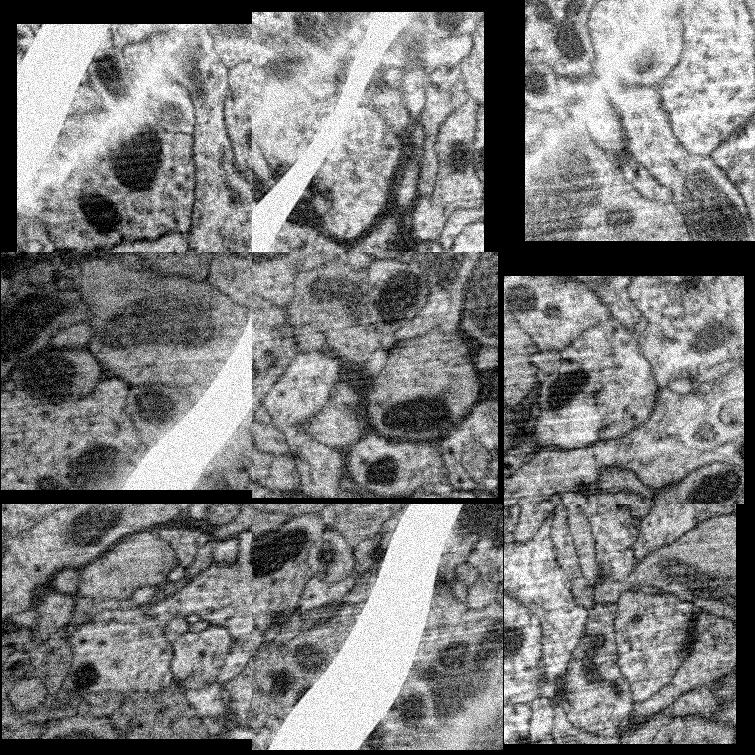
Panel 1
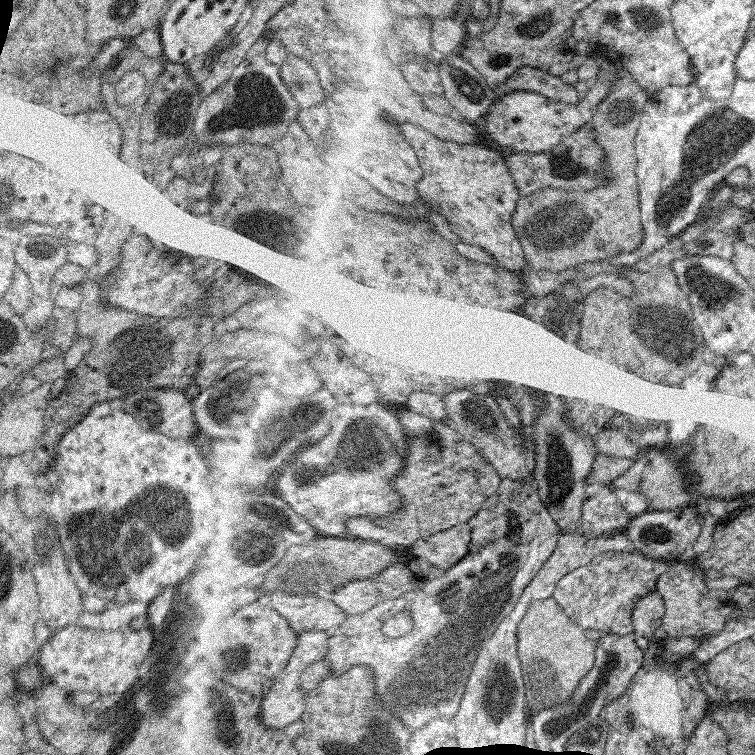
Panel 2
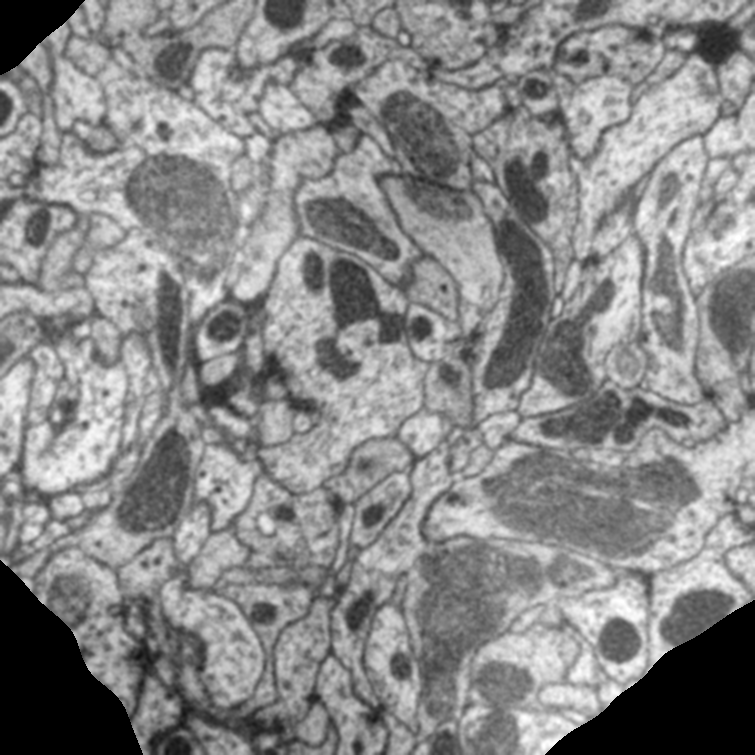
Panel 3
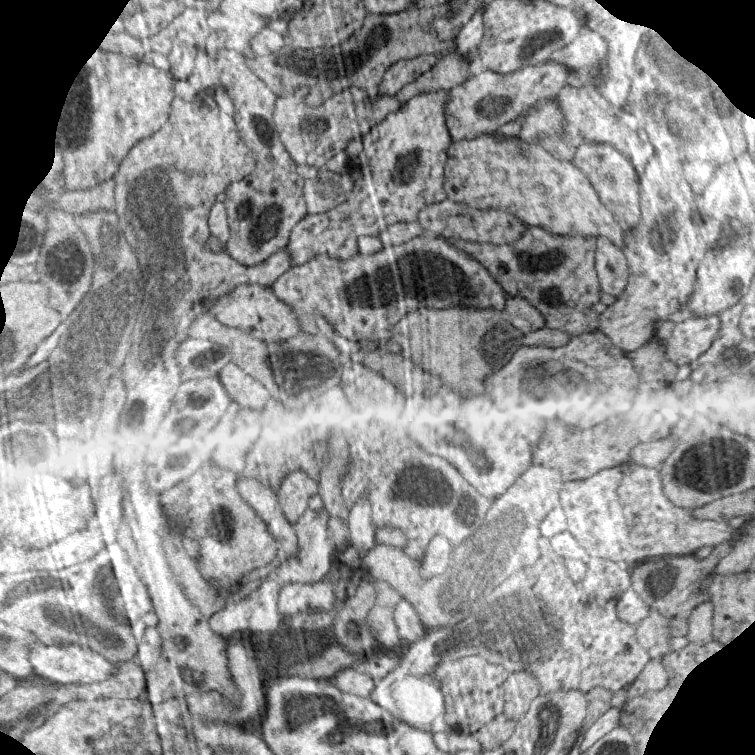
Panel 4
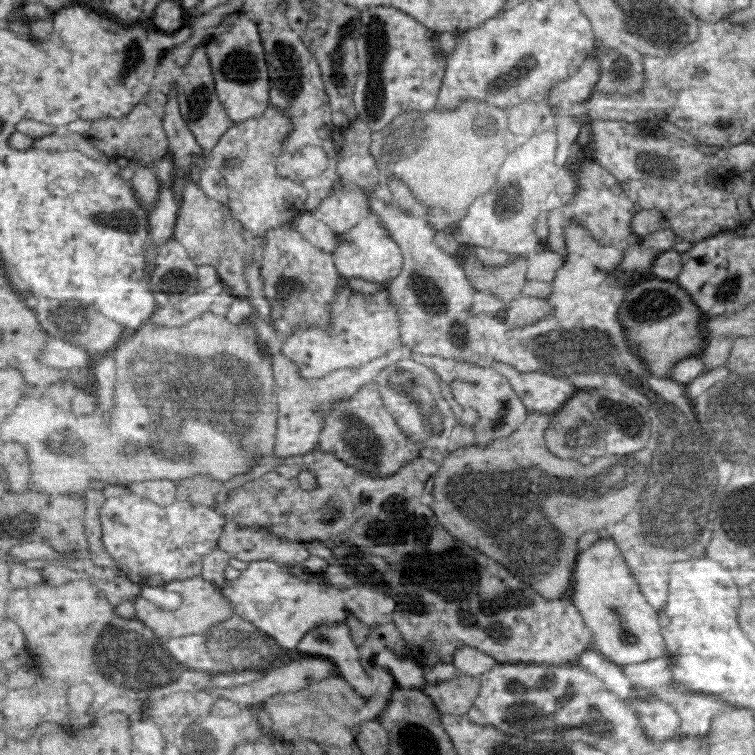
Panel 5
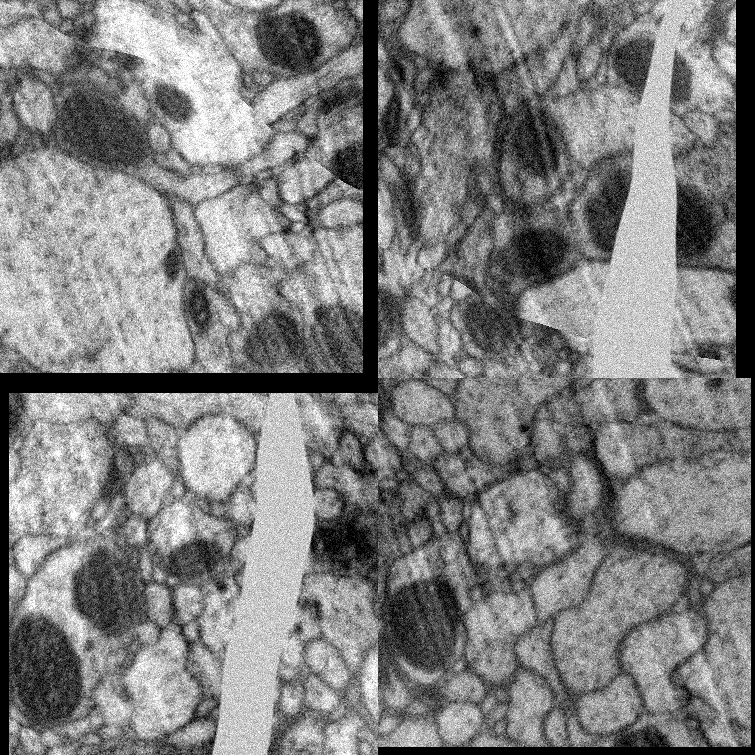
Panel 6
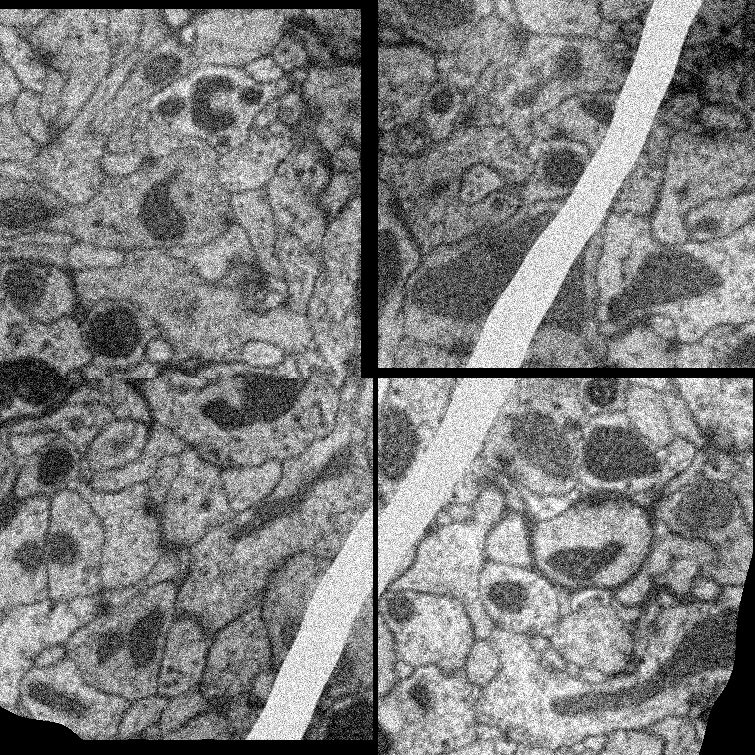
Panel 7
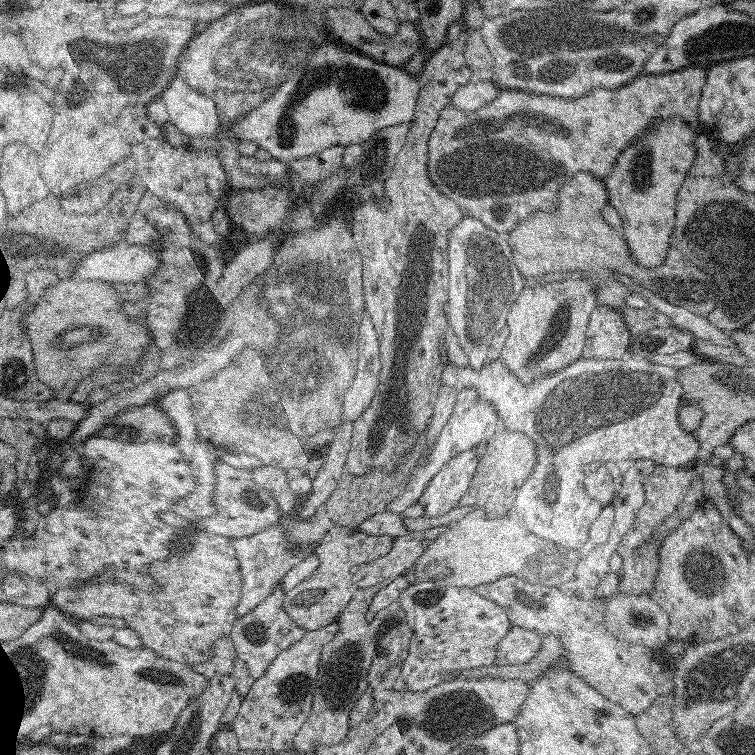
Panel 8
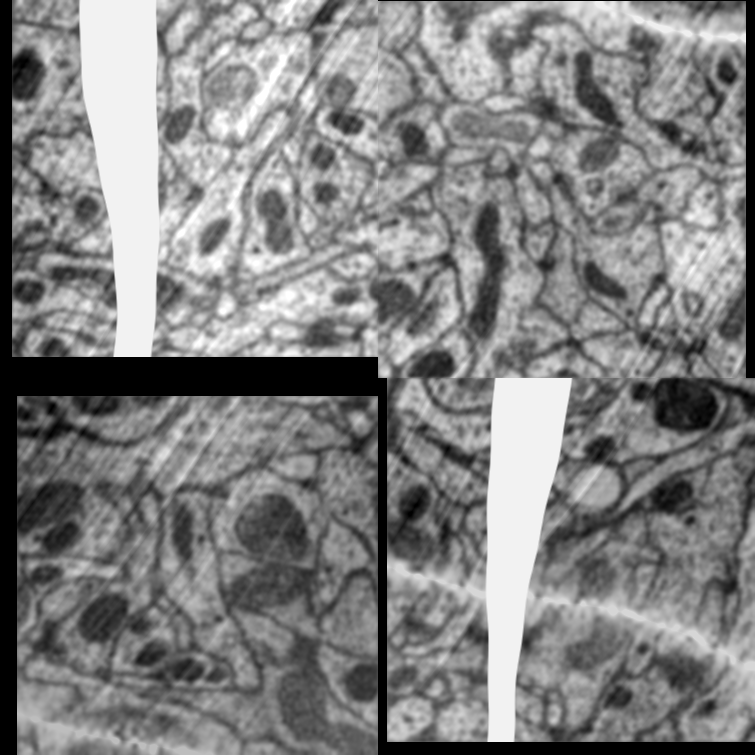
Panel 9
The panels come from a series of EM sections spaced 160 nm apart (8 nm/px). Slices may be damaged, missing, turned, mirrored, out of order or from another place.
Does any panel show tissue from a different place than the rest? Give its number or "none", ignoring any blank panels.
6

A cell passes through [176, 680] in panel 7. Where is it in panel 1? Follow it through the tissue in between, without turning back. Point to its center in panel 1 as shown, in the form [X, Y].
[655, 632]

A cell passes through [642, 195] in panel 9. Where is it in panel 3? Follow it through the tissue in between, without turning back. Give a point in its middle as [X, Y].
[730, 307]

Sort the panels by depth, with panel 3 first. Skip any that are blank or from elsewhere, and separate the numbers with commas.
3, 4, 9, 8, 5, 1, 7, 2

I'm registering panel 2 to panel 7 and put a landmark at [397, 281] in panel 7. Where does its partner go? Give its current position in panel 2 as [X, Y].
[508, 222]

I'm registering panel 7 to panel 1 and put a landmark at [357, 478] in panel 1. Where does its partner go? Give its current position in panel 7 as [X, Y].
[483, 585]

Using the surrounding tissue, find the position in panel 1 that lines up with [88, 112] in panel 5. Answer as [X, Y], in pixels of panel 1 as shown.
[313, 105]

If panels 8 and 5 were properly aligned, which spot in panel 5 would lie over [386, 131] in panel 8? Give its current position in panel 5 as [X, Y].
[357, 578]

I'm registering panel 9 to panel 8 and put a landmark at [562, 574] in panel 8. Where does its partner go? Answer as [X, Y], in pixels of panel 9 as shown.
[483, 152]

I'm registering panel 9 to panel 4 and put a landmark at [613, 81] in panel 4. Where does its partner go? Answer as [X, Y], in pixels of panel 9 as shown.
[360, 341]

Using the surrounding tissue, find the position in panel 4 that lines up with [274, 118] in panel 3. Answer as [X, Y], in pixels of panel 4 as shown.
[589, 513]

